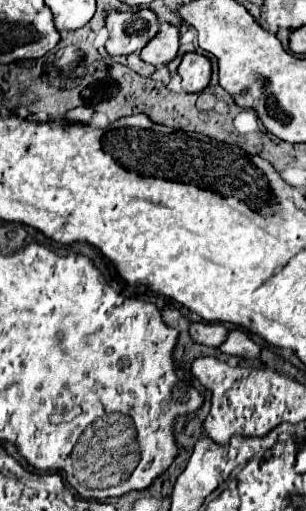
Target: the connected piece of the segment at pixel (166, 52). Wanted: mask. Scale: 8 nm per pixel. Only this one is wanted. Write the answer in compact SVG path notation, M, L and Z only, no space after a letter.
M163 23L159 33L141 49L141 59L151 65L165 65L175 59L179 49L179 29L175 25Z

